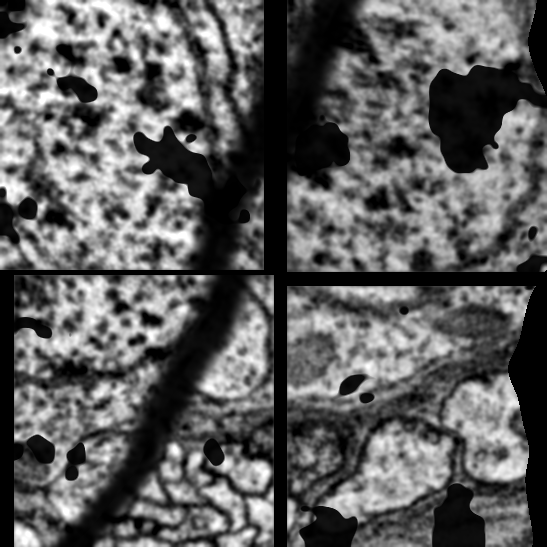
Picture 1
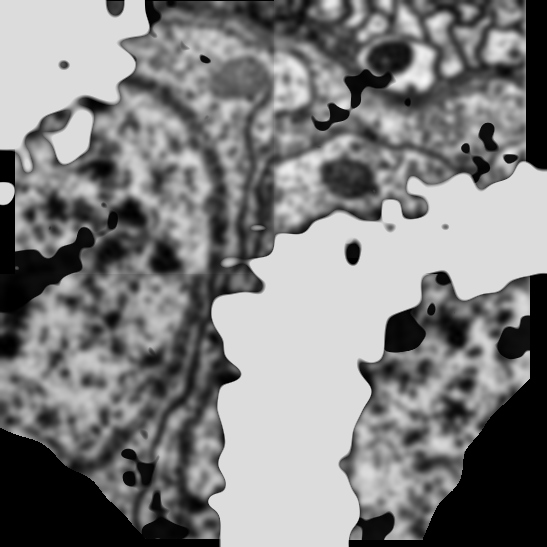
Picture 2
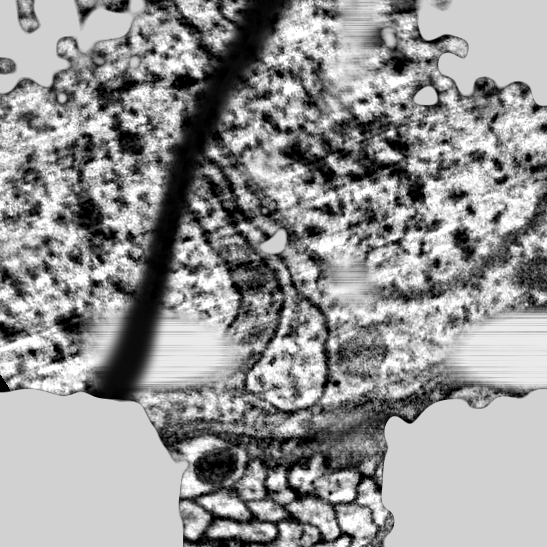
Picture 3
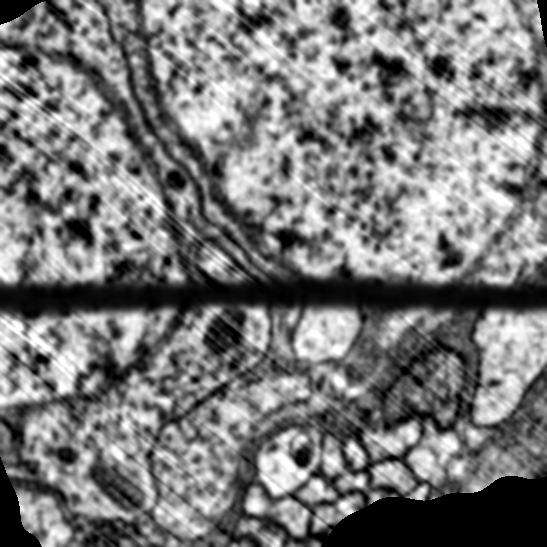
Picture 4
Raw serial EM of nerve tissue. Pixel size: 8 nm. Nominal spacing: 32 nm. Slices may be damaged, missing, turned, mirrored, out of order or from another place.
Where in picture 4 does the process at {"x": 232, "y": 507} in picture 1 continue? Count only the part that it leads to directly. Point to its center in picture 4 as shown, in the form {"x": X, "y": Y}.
{"x": 398, "y": 475}

